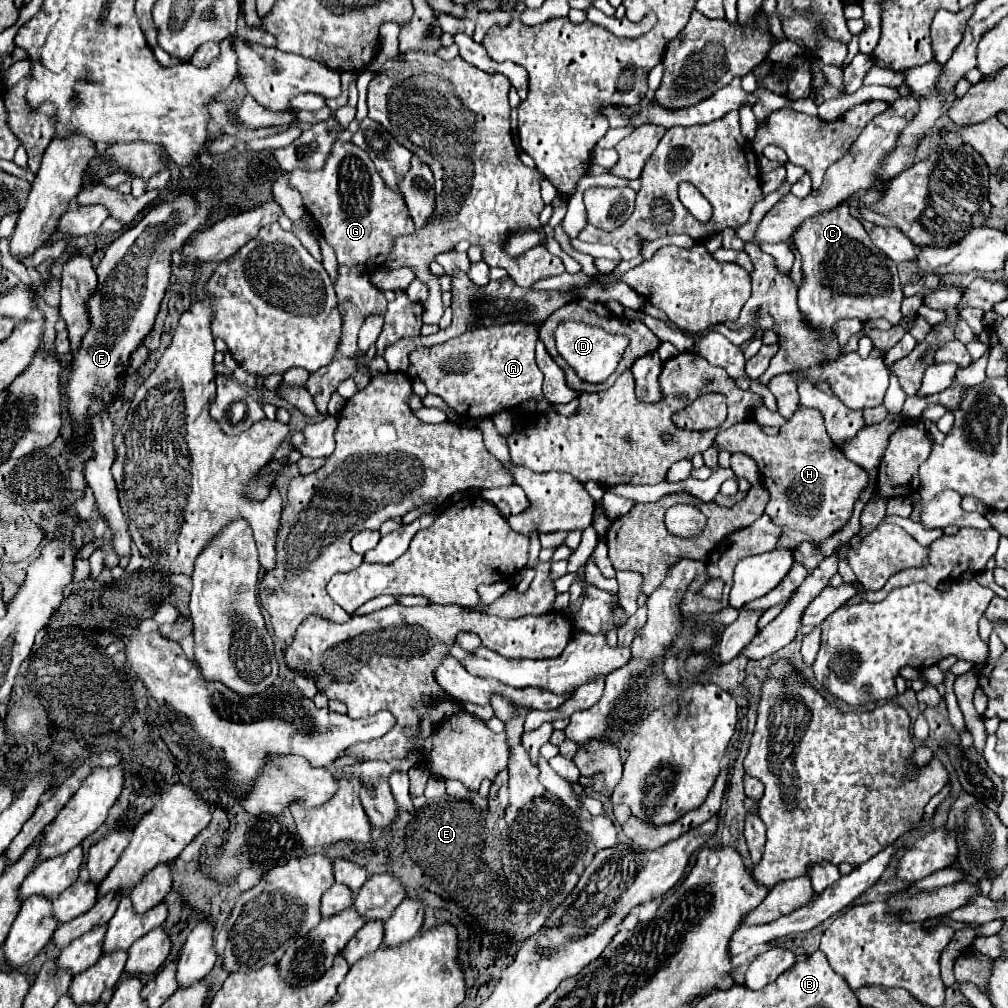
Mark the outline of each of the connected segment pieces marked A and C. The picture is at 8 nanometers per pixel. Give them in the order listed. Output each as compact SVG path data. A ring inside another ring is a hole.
M531 324L479 326L439 346L417 348L407 374L419 376L431 394L441 396L463 416L491 416L525 400L537 400L537 410L547 412L551 404L541 396L543 374L535 364L535 342L537 326Z
M843 202L831 212L821 212L809 220L805 220L793 234L793 240L797 244L797 250L801 254L801 288L799 288L799 310L817 326L817 330L825 330L825 342L831 342L837 338L833 326L839 320L845 318L857 318L859 314L873 314L879 318L889 320L891 324L897 324L901 320L901 300L903 300L903 290L897 274L895 262L889 262L873 242L869 242L869 234L865 232L863 224L849 212L849 206Z

